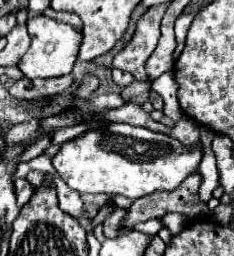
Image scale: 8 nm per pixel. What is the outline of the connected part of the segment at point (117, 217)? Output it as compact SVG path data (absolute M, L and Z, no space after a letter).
M112 208L112 214L102 222L102 232L106 238L116 238L120 234L120 222L126 216L126 210Z

